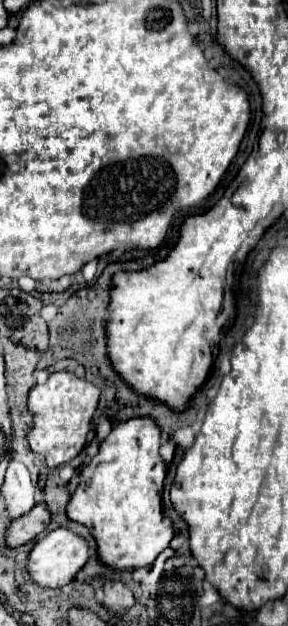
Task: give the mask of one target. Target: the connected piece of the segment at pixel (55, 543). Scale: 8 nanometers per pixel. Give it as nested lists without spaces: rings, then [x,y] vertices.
[[[57,528],[35,542],[33,550],[27,556],[27,572],[31,576],[31,582],[35,582],[41,588],[61,588],[69,584],[75,578],[75,574],[85,566],[87,556],[89,556],[89,544],[81,536],[65,528]]]

